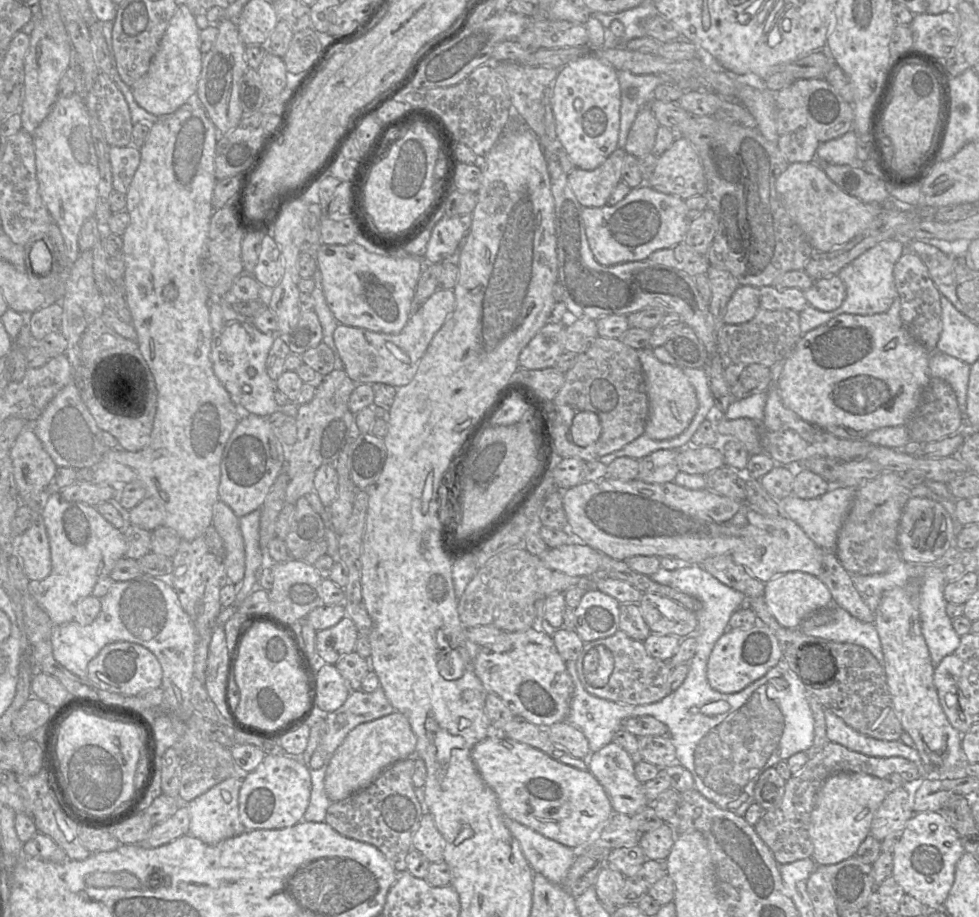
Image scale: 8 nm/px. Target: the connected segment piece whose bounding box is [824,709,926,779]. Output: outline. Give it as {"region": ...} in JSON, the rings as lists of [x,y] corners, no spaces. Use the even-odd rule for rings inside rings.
{"region":[[[825,709],[824,714],[826,734],[829,741],[841,744],[849,750],[866,756],[883,758],[903,757],[916,764],[922,778],[925,779],[926,768],[916,748],[911,748],[899,740],[884,741],[866,736],[848,726],[831,711]]]}

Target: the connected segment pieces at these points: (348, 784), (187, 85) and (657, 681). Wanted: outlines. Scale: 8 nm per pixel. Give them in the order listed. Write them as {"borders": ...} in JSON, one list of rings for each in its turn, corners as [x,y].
{"borders":[[[[398,711],[358,725],[348,733],[327,767],[324,788],[328,799],[331,803],[338,802],[367,788],[391,765],[414,757],[416,743],[407,717]]],[[[185,4],[179,5],[160,41],[147,73],[131,88],[137,104],[155,116],[169,115],[196,94],[202,70],[200,30]]],[[[622,630],[608,638],[585,643],[576,667],[585,690],[599,698],[644,705],[670,694],[668,677],[673,668],[668,662],[650,656],[643,642],[630,638]]]]}

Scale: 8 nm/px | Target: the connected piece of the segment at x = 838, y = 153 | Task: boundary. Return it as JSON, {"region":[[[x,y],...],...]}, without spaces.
{"region":[[[850,130],[838,138],[821,143],[814,162],[859,166],[855,131]]]}

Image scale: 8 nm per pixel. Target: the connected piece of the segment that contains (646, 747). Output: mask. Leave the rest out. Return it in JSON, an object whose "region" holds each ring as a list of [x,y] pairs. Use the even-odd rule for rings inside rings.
{"region":[[[669,735],[638,737],[639,751],[643,761],[665,768],[677,763],[676,750]]]}

